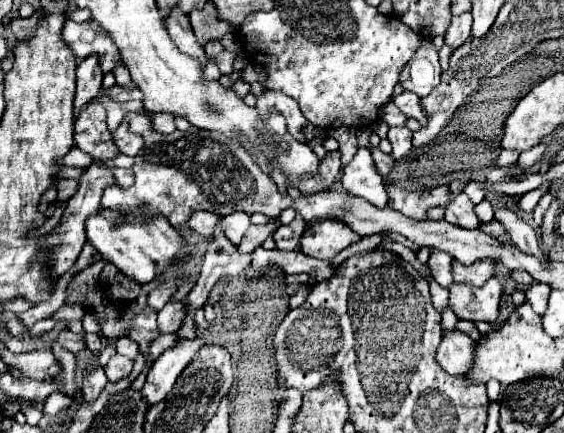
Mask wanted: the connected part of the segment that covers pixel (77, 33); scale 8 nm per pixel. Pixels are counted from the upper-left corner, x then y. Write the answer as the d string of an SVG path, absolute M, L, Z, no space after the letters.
M67 20L63 28L63 40L71 46L73 54L79 60L85 60L87 56L97 56L103 74L113 72L123 62L117 46L97 22L77 24L73 20Z

